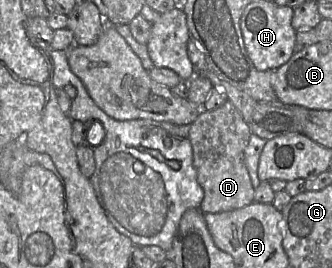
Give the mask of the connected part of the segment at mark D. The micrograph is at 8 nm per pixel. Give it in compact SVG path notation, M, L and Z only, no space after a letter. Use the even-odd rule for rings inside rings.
M229 100L214 110L201 109L198 117L190 124L189 139L193 150L193 165L197 171L197 181L204 190L199 209L204 214L233 211L255 202L255 188L245 165L245 149L251 134L249 125Z

